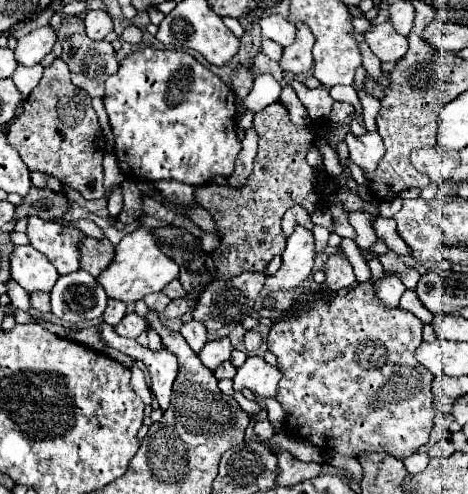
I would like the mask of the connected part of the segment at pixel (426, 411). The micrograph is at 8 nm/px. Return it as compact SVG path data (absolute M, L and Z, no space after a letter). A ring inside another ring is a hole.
M370 281L366 283L360 283L356 289L348 291L346 295L332 295L332 299L328 301L328 297L310 297L296 305L298 309L298 315L290 315L286 319L280 319L274 323L274 327L270 329L270 335L268 335L268 349L276 355L278 359L278 369L282 373L282 379L278 383L278 391L276 391L276 399L278 403L282 405L284 409L284 415L286 415L286 421L284 421L284 429L293 435L302 437L304 441L310 441L312 445L319 448L328 448L332 451L338 451L340 455L346 455L346 457L356 457L358 459L358 453L378 453L378 451L384 451L384 453L390 453L394 455L396 459L404 461L406 457L410 457L412 453L416 453L418 449L422 449L426 443L428 443L428 437L430 437L430 431L432 431L432 419L434 419L434 395L432 395L432 379L434 375L422 367L416 357L414 357L414 351L418 347L418 343L422 343L422 321L418 317L414 317L412 313L404 311L404 309L392 309L392 307L386 307L384 303L378 303L378 297L376 297L376 291L374 291L374 285Z

